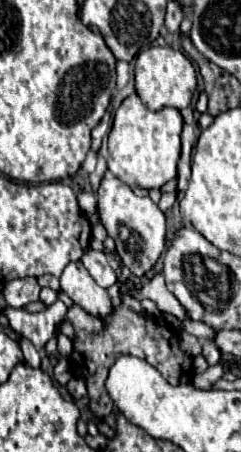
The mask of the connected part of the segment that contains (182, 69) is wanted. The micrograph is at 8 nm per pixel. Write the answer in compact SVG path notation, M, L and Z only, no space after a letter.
M148 47L136 57L136 93L144 101L144 105L152 111L158 111L162 107L176 107L186 109L192 101L192 95L198 87L198 77L192 61L172 47Z

